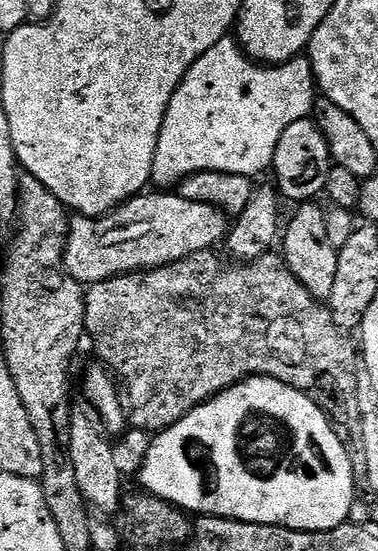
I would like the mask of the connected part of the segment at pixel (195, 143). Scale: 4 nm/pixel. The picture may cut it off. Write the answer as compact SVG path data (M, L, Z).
M234 37L217 40L217 44L185 72L177 92L173 92L173 100L169 100L153 160L151 182L159 188L175 188L184 178L201 172L240 174L249 179L266 170L268 173L275 161L281 132L285 132L289 124L297 124L297 120L311 118L316 101L317 87L310 58L300 56L280 66L269 66L249 58Z

